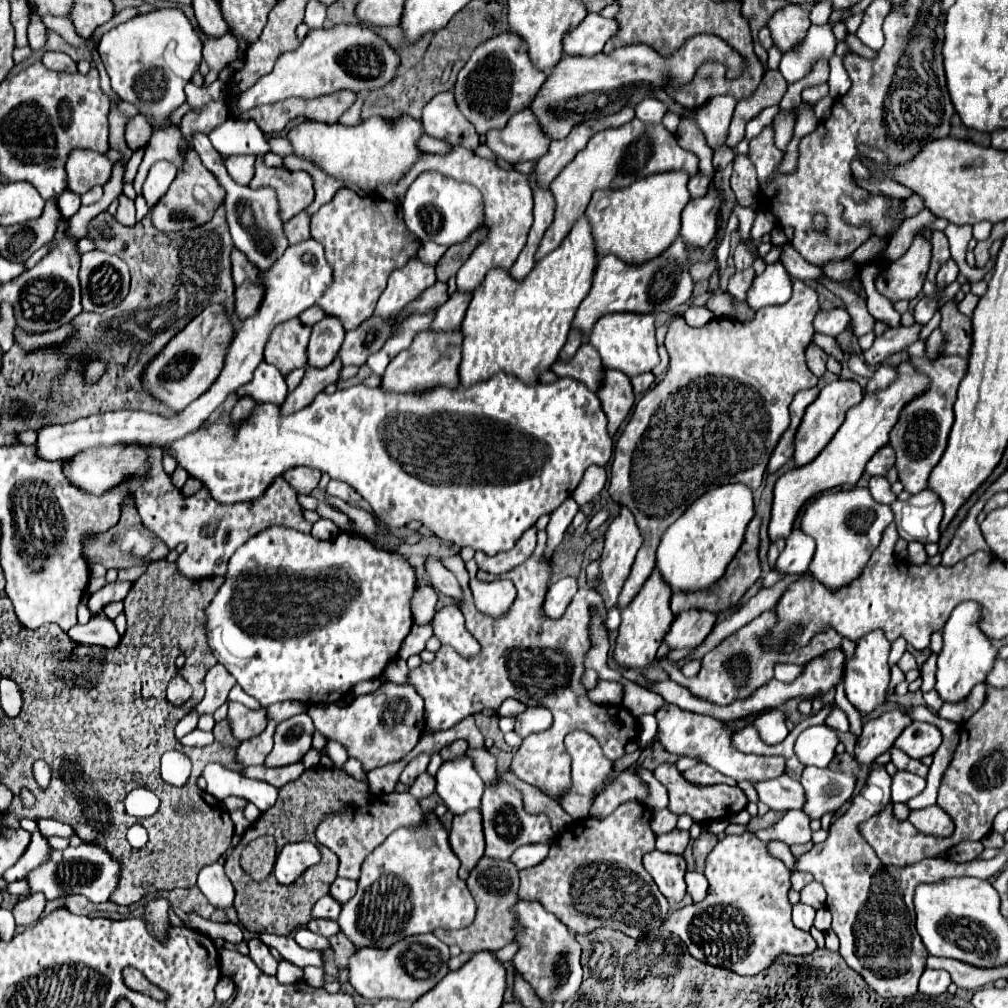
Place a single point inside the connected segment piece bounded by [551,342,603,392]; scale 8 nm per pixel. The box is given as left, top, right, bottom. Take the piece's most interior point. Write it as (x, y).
(585, 366)

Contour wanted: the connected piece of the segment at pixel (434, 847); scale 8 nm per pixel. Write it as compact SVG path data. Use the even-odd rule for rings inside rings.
M429 812L423 826L395 830L367 856L357 894L341 908L337 924L357 948L391 946L405 936L433 932L435 928L465 928L473 922L477 906L465 882L457 878L457 870L459 860L449 850L449 834L437 816Z

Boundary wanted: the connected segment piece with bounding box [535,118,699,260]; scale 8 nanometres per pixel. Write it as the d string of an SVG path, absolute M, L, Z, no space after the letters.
M633 118L629 124L619 128L609 128L603 132L597 132L585 150L581 150L571 164L567 164L561 174L551 182L551 192L555 196L557 208L555 208L555 220L545 232L541 246L535 254L535 260L543 258L551 250L559 246L559 242L569 234L573 222L585 212L591 194L597 188L627 188L635 180L647 178L657 172L667 170L687 170L689 174L697 174L697 156L683 150L677 144L675 134L671 134L663 124L649 124L641 122L639 118Z

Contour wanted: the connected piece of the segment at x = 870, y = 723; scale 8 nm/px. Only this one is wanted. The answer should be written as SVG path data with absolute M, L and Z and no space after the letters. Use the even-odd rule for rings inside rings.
M887 710L875 720L867 720L863 724L863 734L855 746L855 758L859 764L873 764L873 760L887 752L899 734L911 724L911 718L899 710Z

